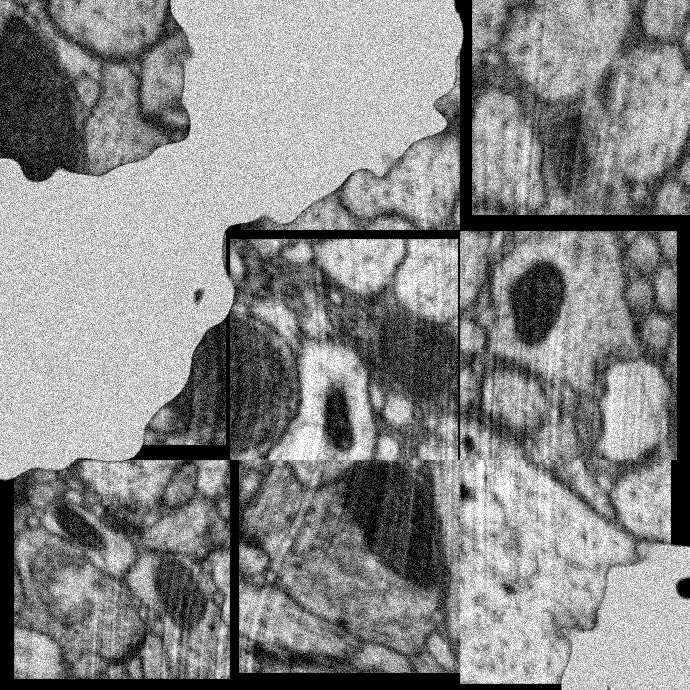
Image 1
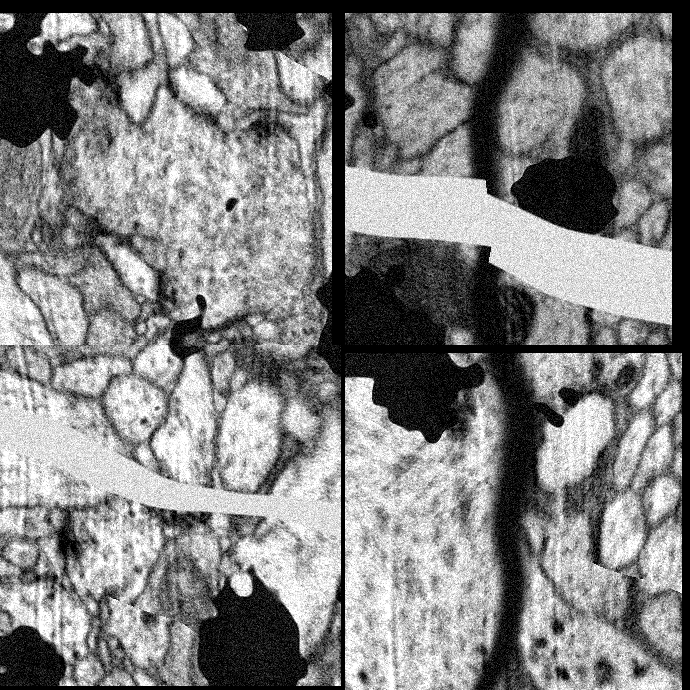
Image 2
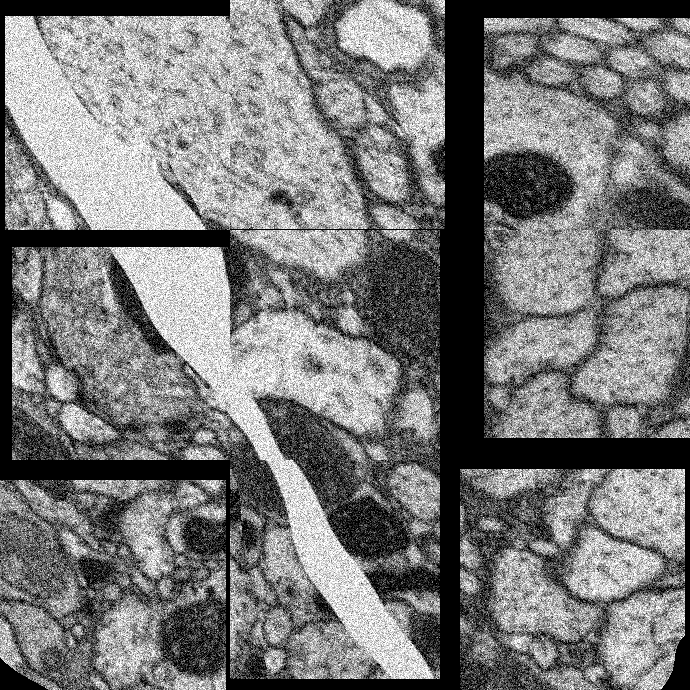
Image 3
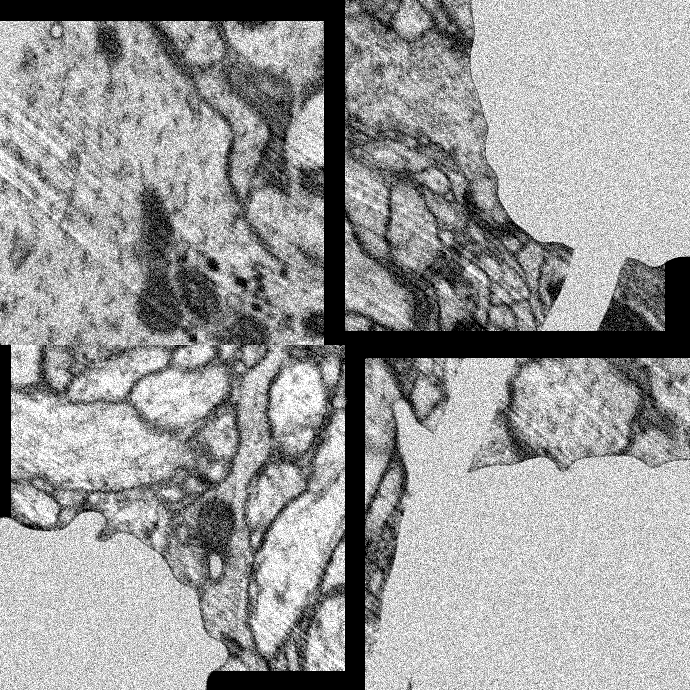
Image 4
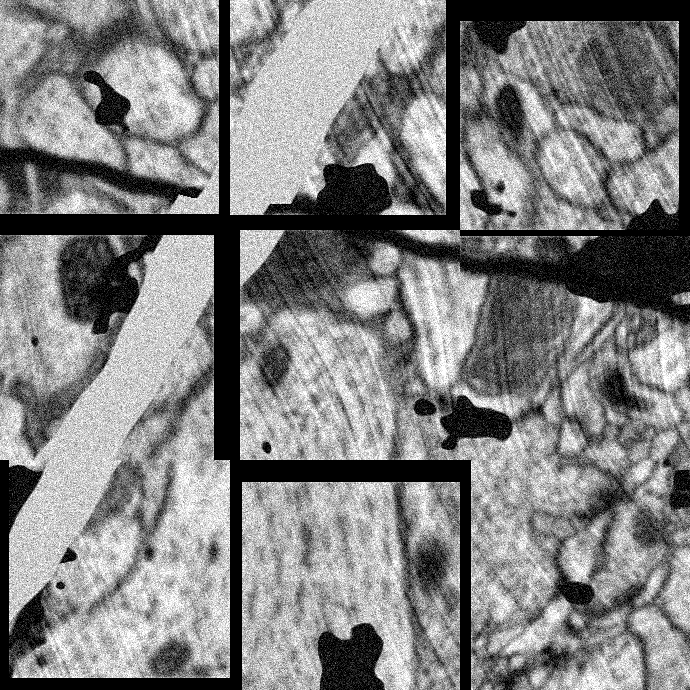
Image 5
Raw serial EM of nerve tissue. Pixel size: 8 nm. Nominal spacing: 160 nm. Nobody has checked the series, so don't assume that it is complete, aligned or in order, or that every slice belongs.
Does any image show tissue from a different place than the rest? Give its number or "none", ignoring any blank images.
none

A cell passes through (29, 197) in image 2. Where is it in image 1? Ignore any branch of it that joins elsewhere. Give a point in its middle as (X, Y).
(66, 597)

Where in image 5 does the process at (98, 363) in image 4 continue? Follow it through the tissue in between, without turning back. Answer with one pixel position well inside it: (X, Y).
(622, 142)

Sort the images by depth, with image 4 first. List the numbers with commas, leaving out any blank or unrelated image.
4, 2, 5, 3, 1

